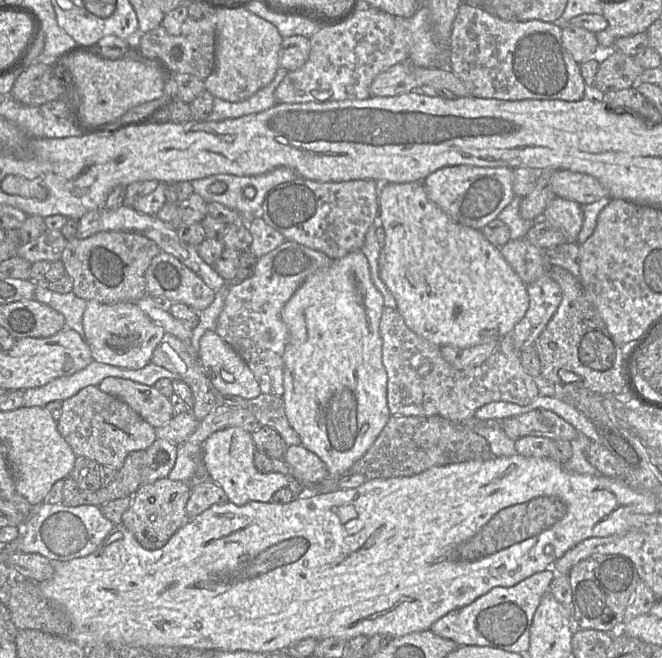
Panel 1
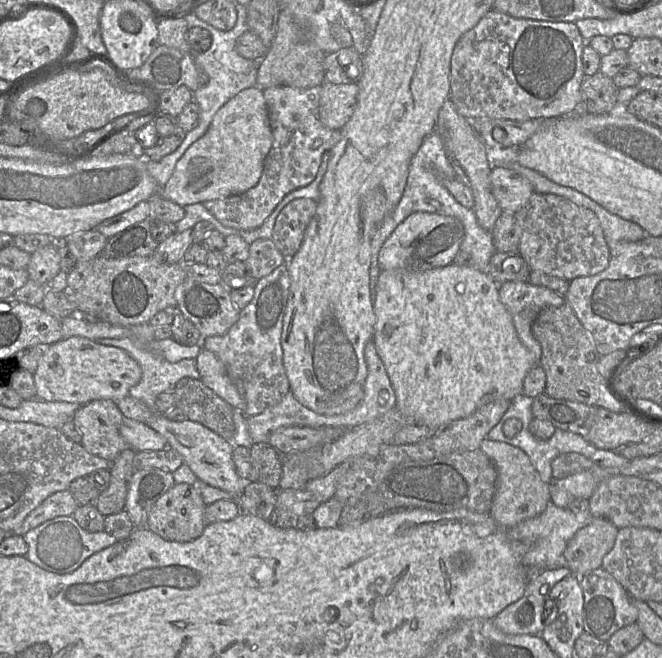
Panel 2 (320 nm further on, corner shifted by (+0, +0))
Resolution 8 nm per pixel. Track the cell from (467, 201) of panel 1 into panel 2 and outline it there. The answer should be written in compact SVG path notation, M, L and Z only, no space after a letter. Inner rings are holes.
M414 212L394 229L381 246L379 268L422 272L447 266L460 251L463 238L464 227L458 219L436 213Z

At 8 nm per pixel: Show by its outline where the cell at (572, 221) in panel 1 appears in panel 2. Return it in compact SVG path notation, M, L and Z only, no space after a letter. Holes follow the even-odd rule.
M534 193L514 214L520 231L518 251L531 271L571 282L578 277L596 275L609 265L608 247L598 217L593 211L554 194Z

